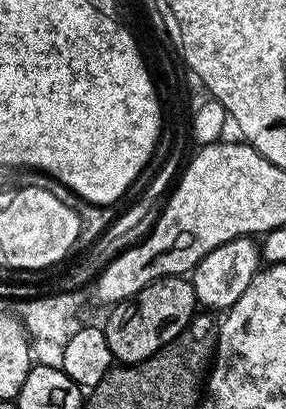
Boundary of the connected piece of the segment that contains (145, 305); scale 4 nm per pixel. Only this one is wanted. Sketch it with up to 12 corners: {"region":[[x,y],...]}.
{"region":[[187,276],[159,277],[107,310],[113,358],[137,365],[197,316]]}

